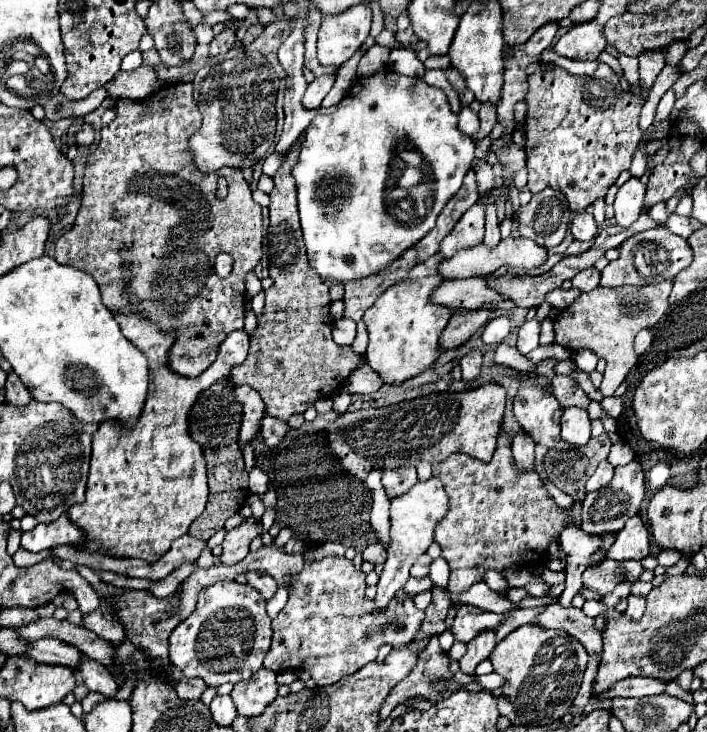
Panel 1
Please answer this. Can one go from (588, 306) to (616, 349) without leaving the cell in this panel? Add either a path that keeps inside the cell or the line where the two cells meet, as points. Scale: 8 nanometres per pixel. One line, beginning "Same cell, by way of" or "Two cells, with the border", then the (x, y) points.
Same cell, by way of (622, 346)

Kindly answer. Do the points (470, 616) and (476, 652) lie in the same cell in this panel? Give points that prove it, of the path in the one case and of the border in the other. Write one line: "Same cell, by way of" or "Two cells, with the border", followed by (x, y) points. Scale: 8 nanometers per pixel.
Two cells, with the border (467, 644), (469, 641), (472, 641), (479, 633), (486, 631), (496, 632)

